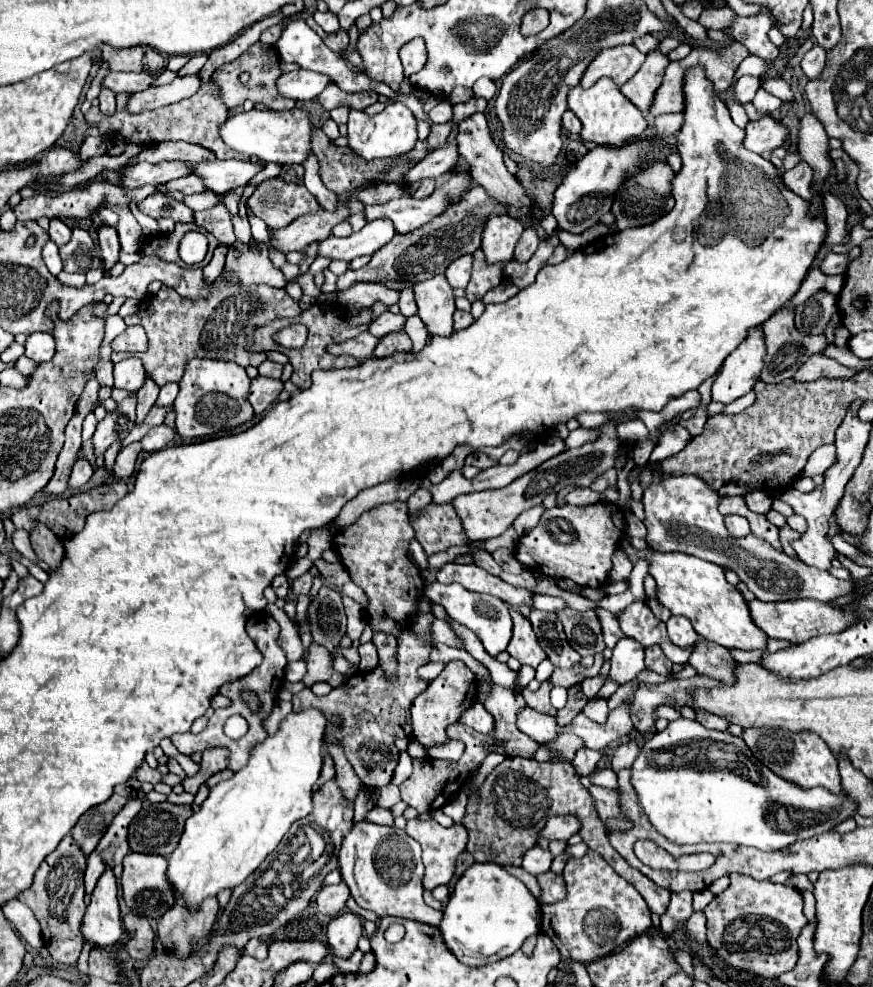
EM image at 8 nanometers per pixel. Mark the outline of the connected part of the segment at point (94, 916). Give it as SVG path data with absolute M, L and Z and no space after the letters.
M106 869L90 895L90 903L82 923L84 939L94 947L114 945L124 933L118 909L118 881L112 869Z

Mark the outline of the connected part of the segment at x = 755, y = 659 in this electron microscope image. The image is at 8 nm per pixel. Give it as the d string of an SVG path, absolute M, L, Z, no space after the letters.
M730 649L732 657L736 663L760 663L762 657L764 657L764 651L762 649L756 649L756 651L738 651L738 649Z

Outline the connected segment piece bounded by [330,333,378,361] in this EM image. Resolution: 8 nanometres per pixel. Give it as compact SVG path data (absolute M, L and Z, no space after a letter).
M362 333L358 335L358 339L350 339L350 343L342 343L342 345L330 345L330 353L348 353L348 355L354 355L356 359L364 361L364 359L370 359L374 349L378 345L378 337L374 337L372 333Z

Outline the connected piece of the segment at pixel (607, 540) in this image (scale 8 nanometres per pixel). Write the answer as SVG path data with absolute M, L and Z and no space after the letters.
M598 501L586 507L554 507L546 509L540 523L520 537L516 545L516 559L544 577L570 579L580 587L602 587L612 569L612 553L626 531L624 513L618 505Z

